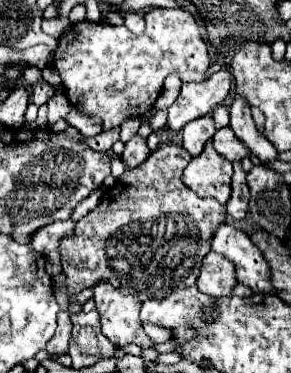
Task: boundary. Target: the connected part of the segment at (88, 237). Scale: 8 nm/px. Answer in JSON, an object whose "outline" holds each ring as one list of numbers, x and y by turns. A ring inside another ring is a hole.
{"outline":[[178,145,158,147,156,151,150,153,150,157,140,167,126,169,122,177,116,181,116,189,104,195,100,205,76,223,74,235,62,239,58,251,62,259,62,273,66,275,70,307,58,313,56,333,46,345,50,355,60,355,68,351,70,327,72,327,70,313,82,309,76,303,76,295,88,287,98,285,100,281,108,281,116,289,132,293,138,301,166,297,172,295,174,291,182,291,184,287,192,287,196,283,202,257,210,251,210,239,216,227,224,221,226,207,212,197,204,197,204,199,196,197,196,193,182,183,182,171,190,163,190,159,192,159,190,153]]}

